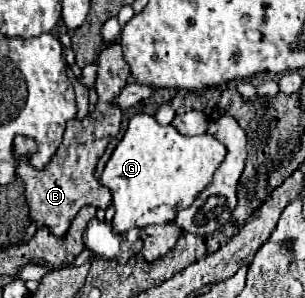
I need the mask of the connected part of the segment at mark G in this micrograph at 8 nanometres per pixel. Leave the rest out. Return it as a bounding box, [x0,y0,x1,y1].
[101,114,227,234]

